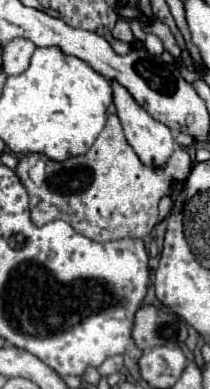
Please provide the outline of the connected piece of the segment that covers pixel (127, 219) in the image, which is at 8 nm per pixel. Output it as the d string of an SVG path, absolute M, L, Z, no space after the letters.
M114 114L108 116L102 134L96 138L94 146L84 156L74 156L74 158L68 158L64 162L52 160L50 178L44 182L44 186L36 186L28 178L28 170L34 166L36 160L38 160L38 154L26 154L18 162L18 168L16 168L16 174L22 180L22 184L26 186L28 196L30 196L32 222L36 226L44 226L52 220L64 220L78 234L82 234L86 238L92 238L92 240L98 240L98 242L108 242L108 240L118 240L118 238L146 238L158 222L158 202L160 202L160 198L164 194L170 194L170 180L172 178L186 180L186 176L190 174L190 156L184 148L174 150L174 154L170 156L170 162L164 170L144 166L140 162L140 158L136 156L136 152L132 150L132 146L126 142L124 132L122 132L122 124Z

